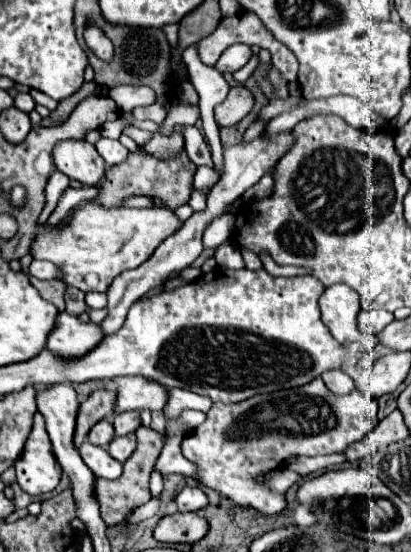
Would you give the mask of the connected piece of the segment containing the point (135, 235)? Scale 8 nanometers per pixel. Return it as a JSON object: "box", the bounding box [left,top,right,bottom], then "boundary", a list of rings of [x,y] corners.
{"box":[32,202,182,292],"boundary":[[[92,202],[78,206],[70,224],[64,230],[52,228],[44,232],[38,228],[38,236],[32,244],[32,256],[38,260],[50,260],[60,268],[60,280],[80,288],[82,292],[106,292],[110,282],[124,270],[138,268],[146,262],[160,242],[182,228],[178,216],[168,208],[104,208]]]}

